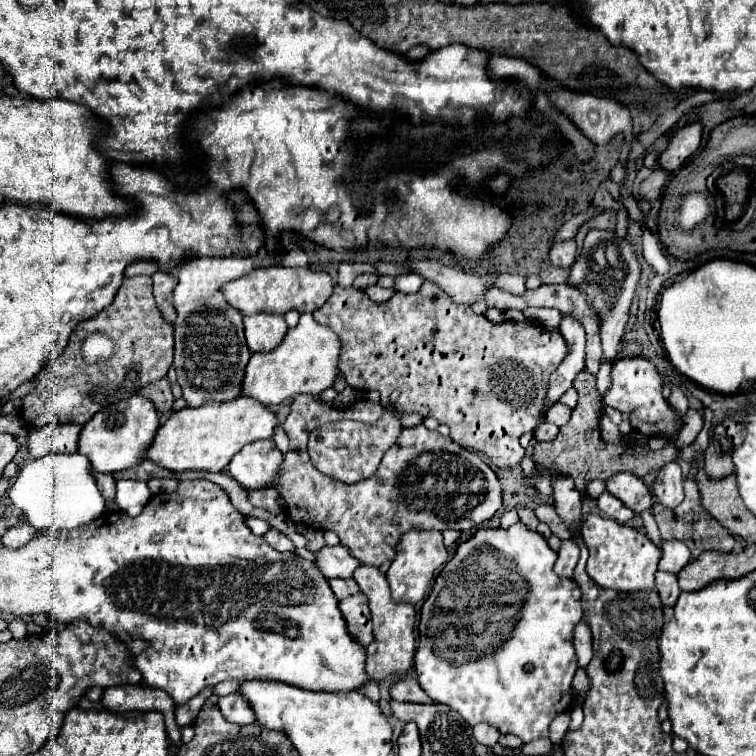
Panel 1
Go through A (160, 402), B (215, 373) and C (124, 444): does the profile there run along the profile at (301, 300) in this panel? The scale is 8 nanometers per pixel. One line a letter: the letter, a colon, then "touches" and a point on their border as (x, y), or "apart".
A: apart
B: touches (236, 279)
C: apart

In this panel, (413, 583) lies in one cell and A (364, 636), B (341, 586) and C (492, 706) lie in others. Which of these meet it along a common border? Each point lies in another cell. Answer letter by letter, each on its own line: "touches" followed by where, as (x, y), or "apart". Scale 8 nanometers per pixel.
A: apart
B: apart
C: touches (434, 580)

